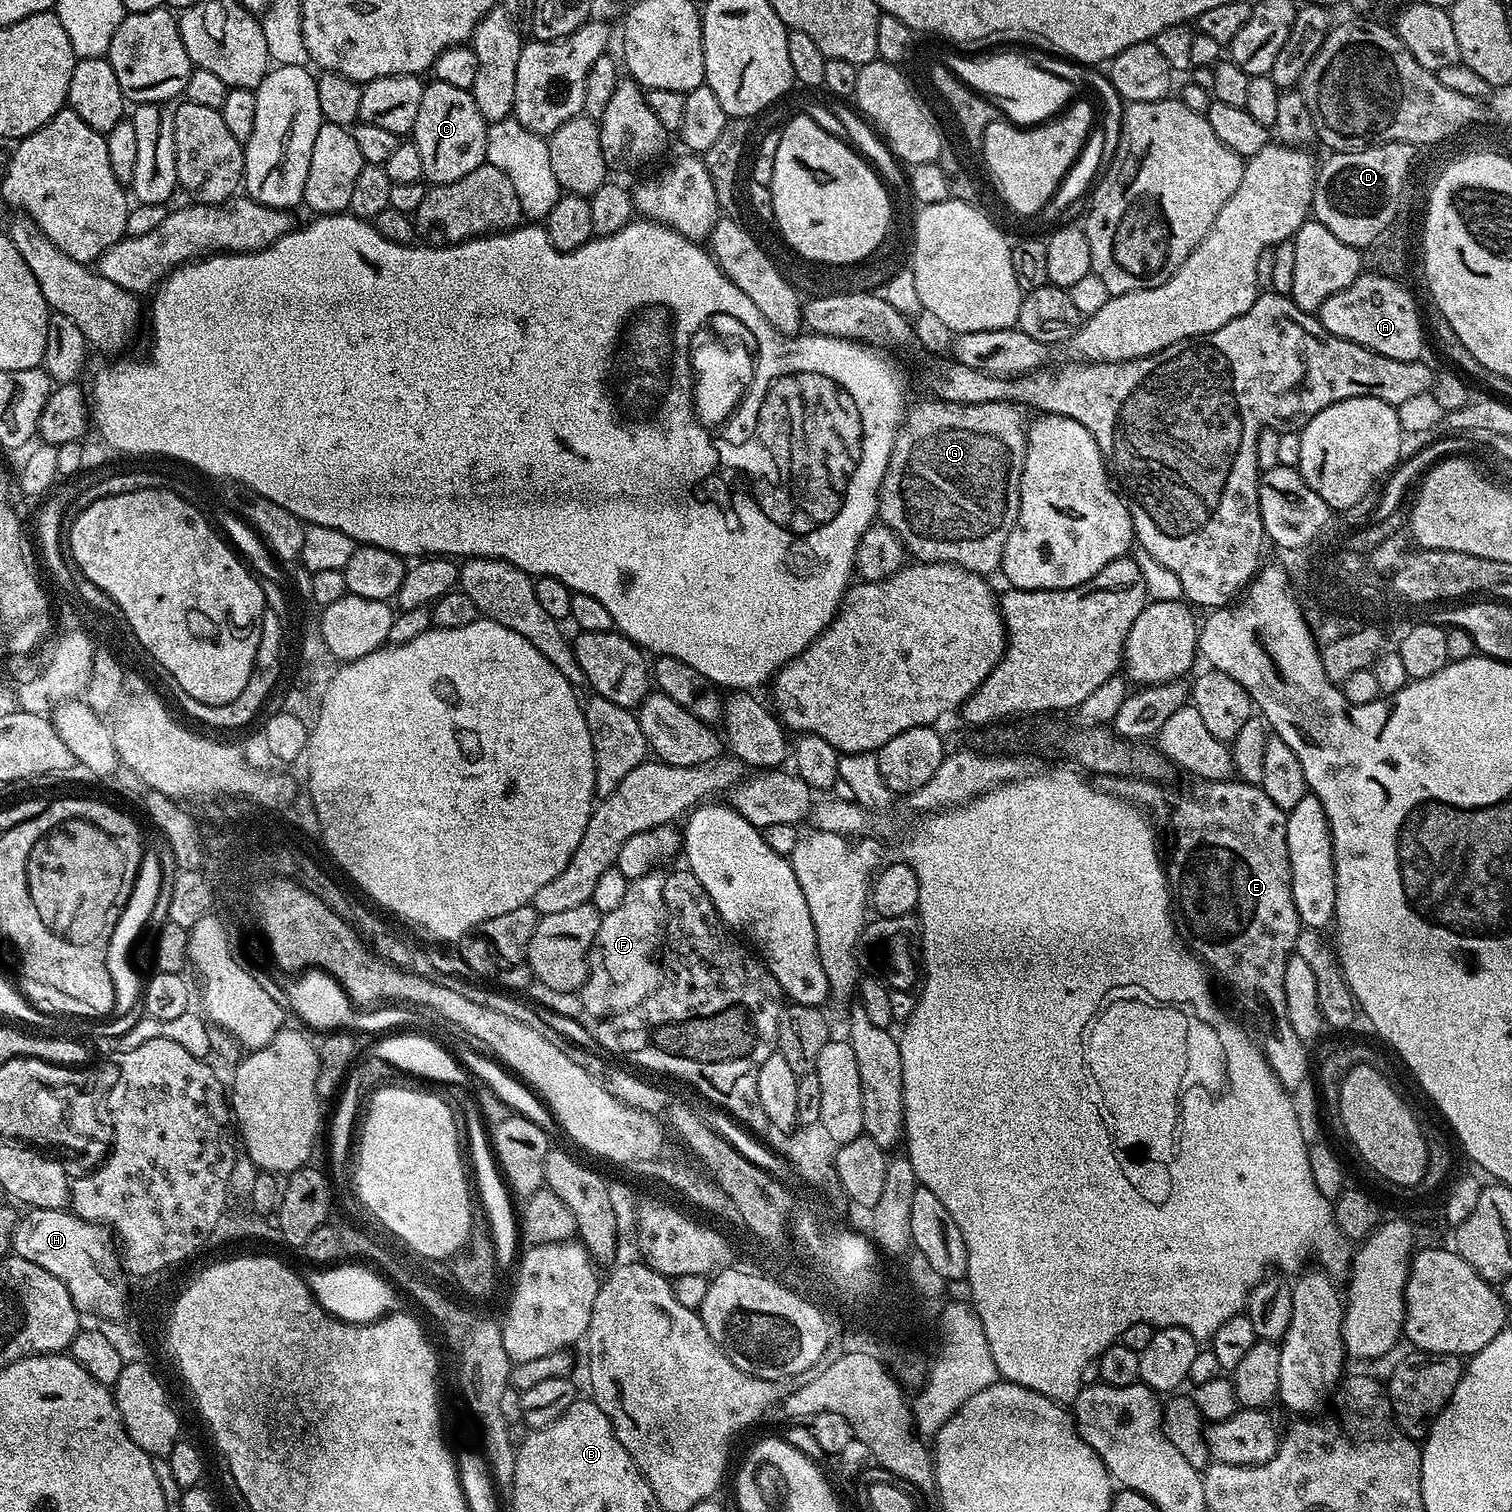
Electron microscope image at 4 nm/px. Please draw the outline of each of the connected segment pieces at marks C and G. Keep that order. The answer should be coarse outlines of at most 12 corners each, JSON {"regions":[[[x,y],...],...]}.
{"regions":[[[425,83],[411,143],[429,185],[486,163],[469,89]],[[907,409],[878,520],[917,561],[996,572],[1025,409]]]}

